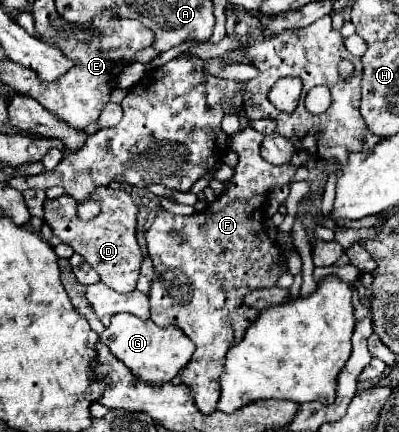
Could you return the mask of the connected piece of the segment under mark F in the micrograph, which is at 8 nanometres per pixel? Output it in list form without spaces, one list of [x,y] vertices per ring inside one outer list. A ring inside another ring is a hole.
[[[248,127],[230,137],[230,149],[234,149],[240,155],[240,161],[236,165],[236,173],[230,179],[230,185],[220,193],[220,197],[210,203],[202,213],[194,213],[188,217],[172,215],[168,211],[160,211],[150,229],[146,231],[146,247],[148,257],[154,263],[154,279],[150,287],[150,307],[152,307],[152,321],[160,327],[166,325],[178,325],[186,337],[196,345],[196,351],[192,355],[192,361],[186,365],[182,373],[182,383],[190,385],[196,405],[202,409],[202,413],[216,411],[218,395],[220,395],[220,375],[224,371],[224,359],[232,345],[236,345],[242,339],[242,333],[246,327],[258,317],[256,309],[250,309],[242,303],[242,297],[248,291],[262,289],[262,287],[274,287],[276,277],[268,273],[270,265],[278,261],[278,247],[270,241],[266,225],[264,225],[264,205],[268,203],[268,193],[272,187],[290,185],[298,167],[308,163],[312,159],[306,151],[296,151],[292,159],[284,165],[272,165],[262,159],[260,155],[260,143],[262,133]]]

